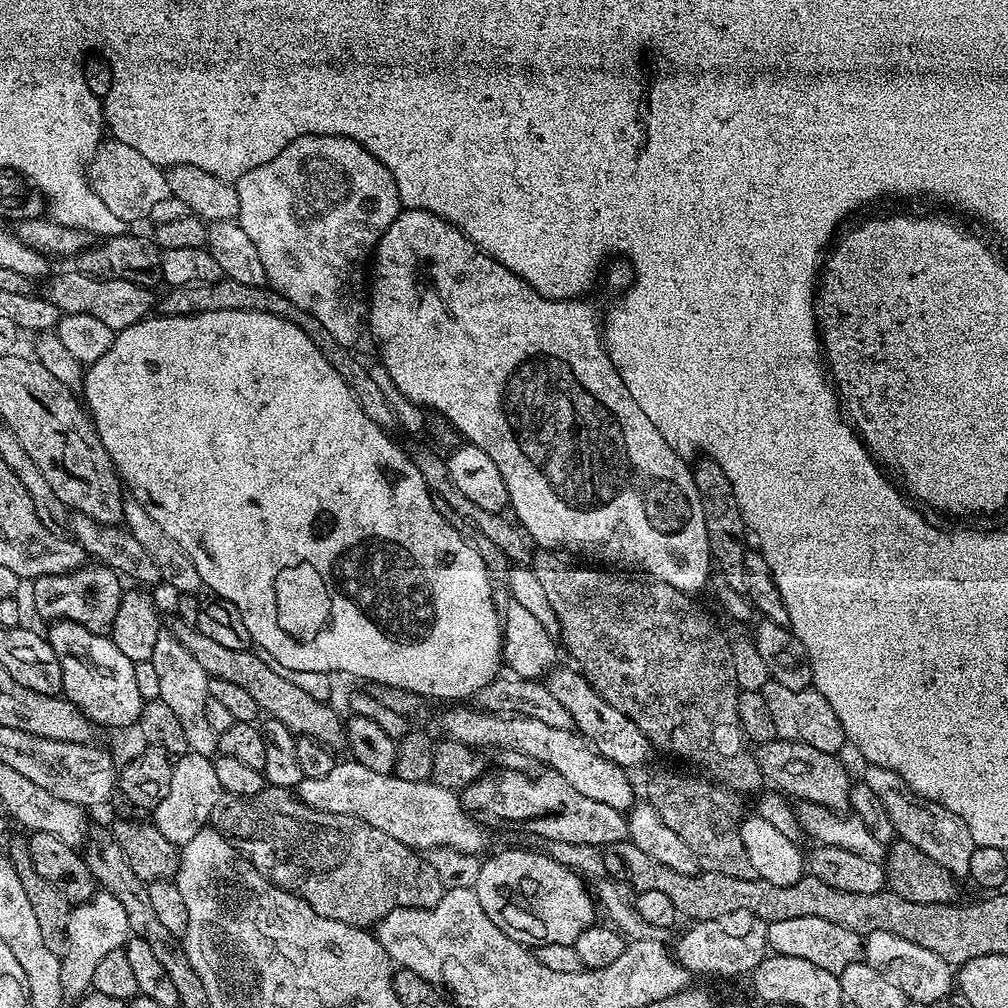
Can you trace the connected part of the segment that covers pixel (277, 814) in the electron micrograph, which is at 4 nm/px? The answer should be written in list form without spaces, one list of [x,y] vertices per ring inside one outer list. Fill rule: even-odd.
[[[271,786],[253,796],[231,797],[227,802],[219,805],[211,816],[211,823],[271,884],[296,893],[318,910],[322,918],[334,918],[368,930],[397,906],[431,906],[437,904],[446,891],[434,866],[430,866],[417,849],[408,848],[398,842],[398,838],[390,838],[390,834],[382,834],[382,830],[370,826],[370,822],[362,822],[362,818],[319,812],[299,800],[295,791]]]

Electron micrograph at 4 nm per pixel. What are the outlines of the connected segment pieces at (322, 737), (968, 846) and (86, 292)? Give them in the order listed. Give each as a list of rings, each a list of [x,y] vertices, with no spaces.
[[[177,618],[171,622],[170,635],[178,638],[182,646],[186,646],[188,653],[201,664],[202,670],[206,670],[209,678],[226,678],[226,682],[235,682],[238,686],[242,686],[242,690],[248,691],[254,698],[254,702],[258,702],[261,713],[282,722],[295,732],[297,737],[316,741],[329,750],[345,747],[344,720],[331,708],[331,703],[315,700],[310,694],[306,694],[299,688],[295,679],[281,674],[263,655],[252,650],[247,652],[226,650],[226,646],[214,642],[207,634],[199,632],[196,627],[186,625]]]
[[[871,766],[865,769],[862,783],[870,786],[870,790],[874,790],[876,797],[882,802],[884,812],[890,814],[890,822],[894,822],[897,837],[910,842],[910,846],[918,846],[922,854],[934,858],[934,862],[938,862],[938,866],[942,866],[954,878],[967,877],[970,858],[978,845],[974,842],[974,838],[970,838],[966,822],[962,822],[958,814],[946,810],[946,806],[916,795],[894,770]]]
[[[69,270],[49,282],[46,299],[54,306],[58,306],[62,314],[90,314],[90,318],[98,318],[98,322],[110,326],[110,330],[115,334],[134,326],[153,311],[154,296],[152,300],[148,291],[145,285],[135,284],[129,280],[99,280]]]

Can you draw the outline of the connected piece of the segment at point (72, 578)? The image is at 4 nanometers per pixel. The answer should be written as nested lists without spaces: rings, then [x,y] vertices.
[[[83,566],[73,572],[63,572],[53,576],[37,576],[32,588],[32,600],[36,608],[45,616],[45,621],[72,620],[86,630],[101,634],[111,633],[114,614],[118,614],[118,602],[122,595],[121,577],[111,568],[103,566]]]

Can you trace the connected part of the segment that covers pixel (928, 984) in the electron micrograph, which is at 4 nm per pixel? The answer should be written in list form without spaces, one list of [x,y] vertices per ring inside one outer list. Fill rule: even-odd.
[[[875,932],[862,940],[863,959],[874,970],[878,970],[902,994],[908,997],[913,1005],[927,1006],[930,1003],[946,999],[954,988],[954,968],[938,954],[930,954],[930,950],[922,946],[914,946],[914,942],[906,942],[906,938],[898,938],[894,934]]]

